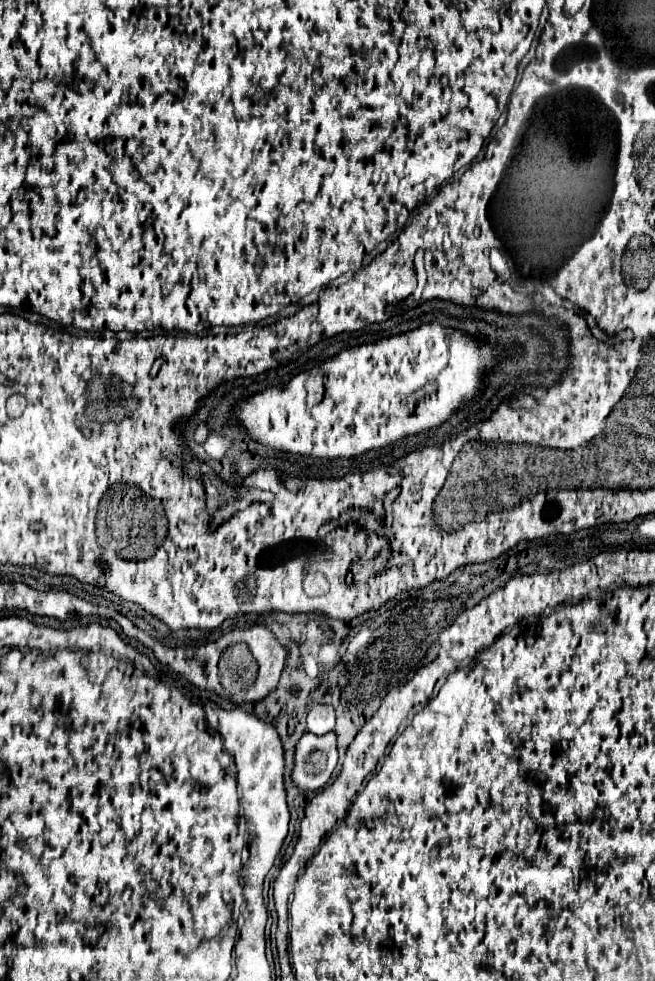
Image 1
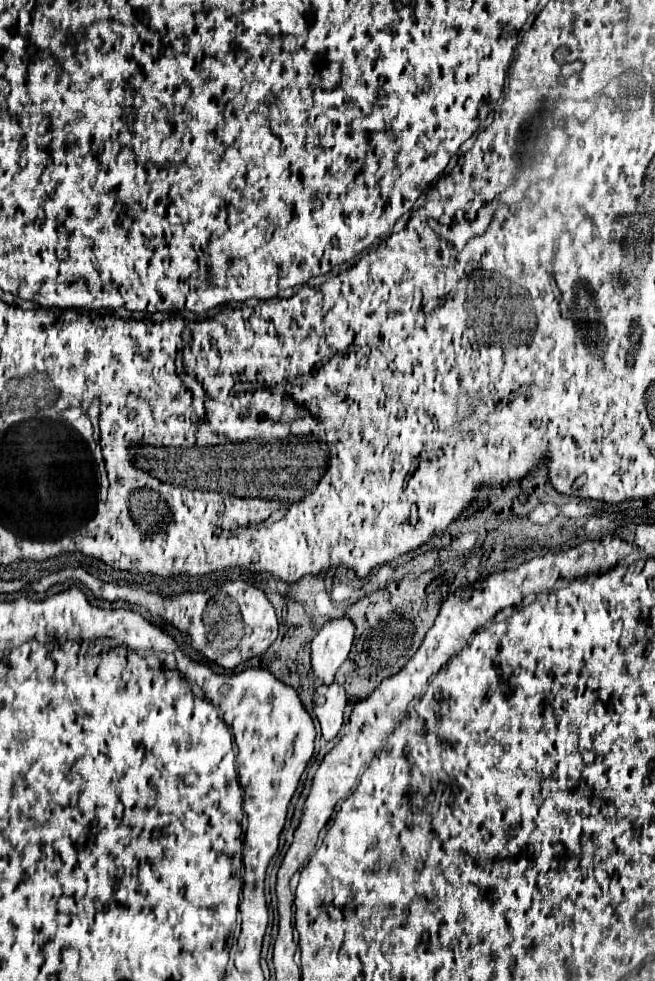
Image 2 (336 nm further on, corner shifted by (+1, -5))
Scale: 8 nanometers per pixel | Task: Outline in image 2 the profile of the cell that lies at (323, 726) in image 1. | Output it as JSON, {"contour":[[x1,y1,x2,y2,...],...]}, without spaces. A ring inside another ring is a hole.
{"contour":[[338,617,324,623,312,639,312,669,320,683,332,683,336,669,350,653,354,639,354,623,348,617]]}

